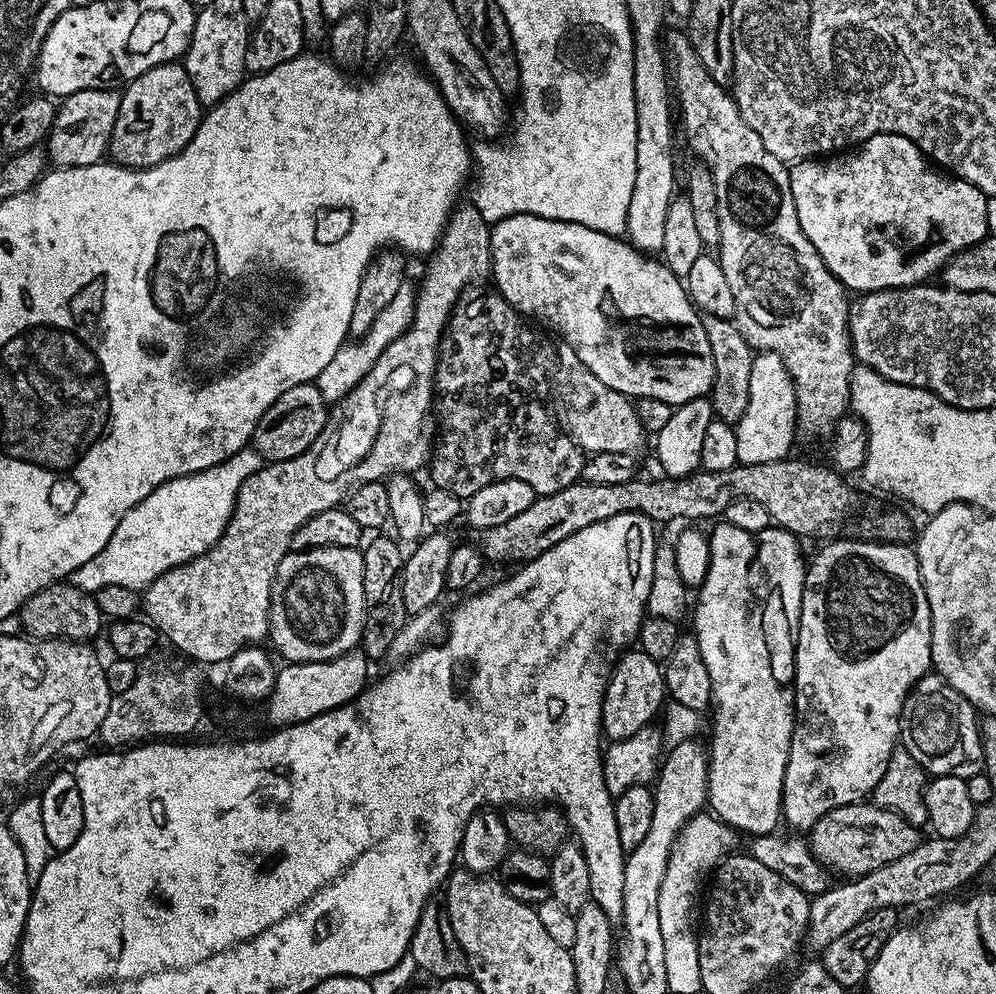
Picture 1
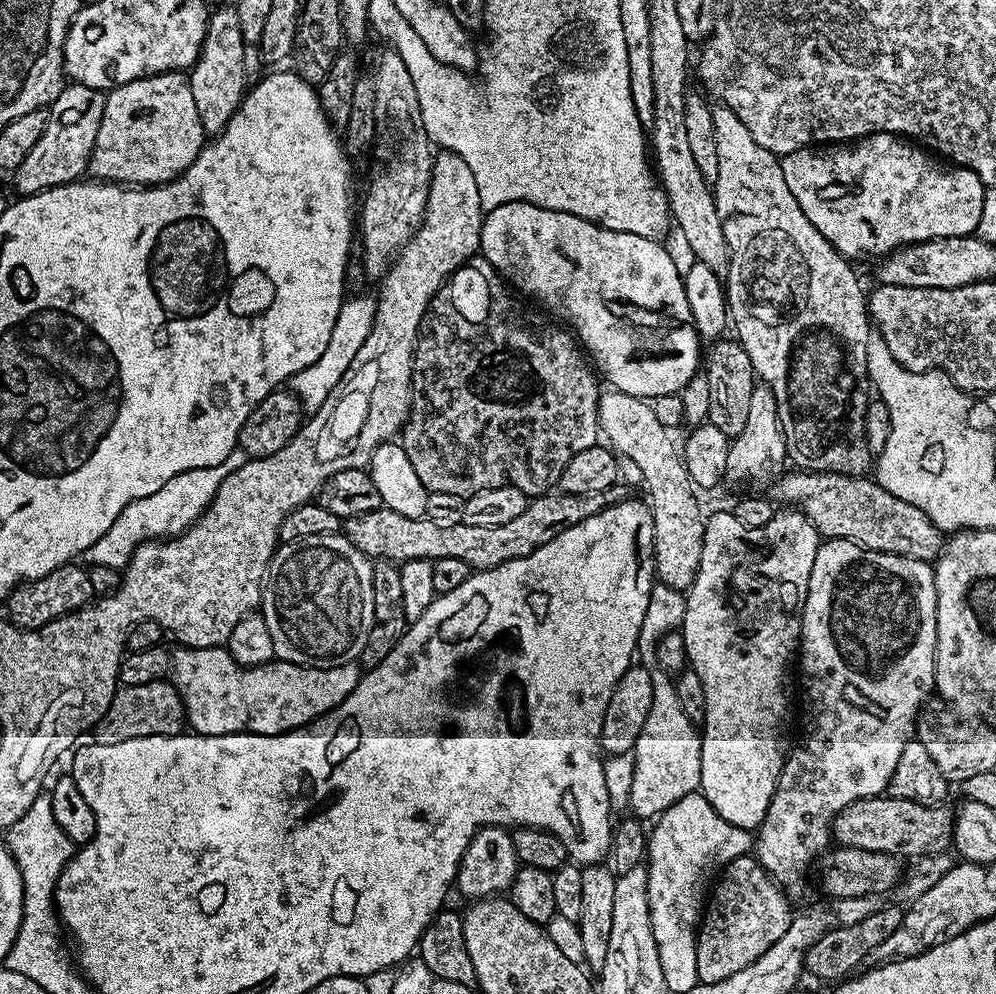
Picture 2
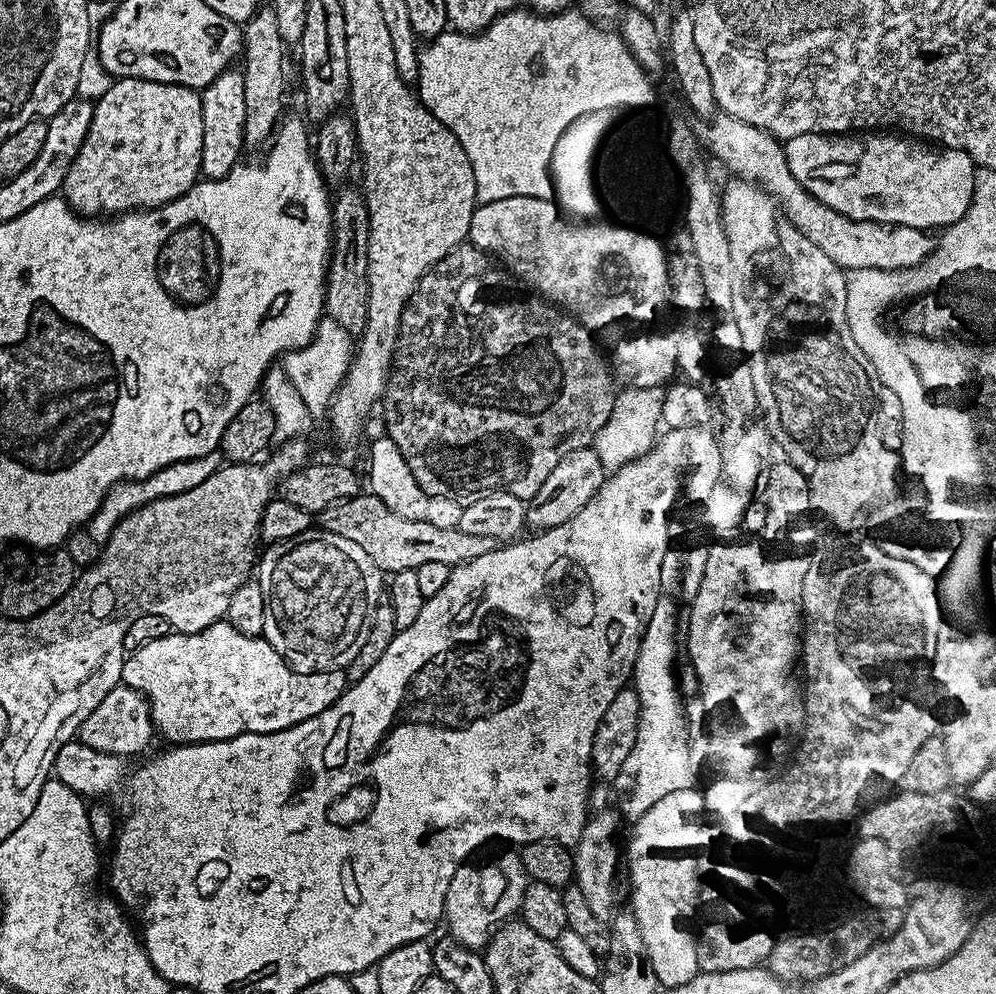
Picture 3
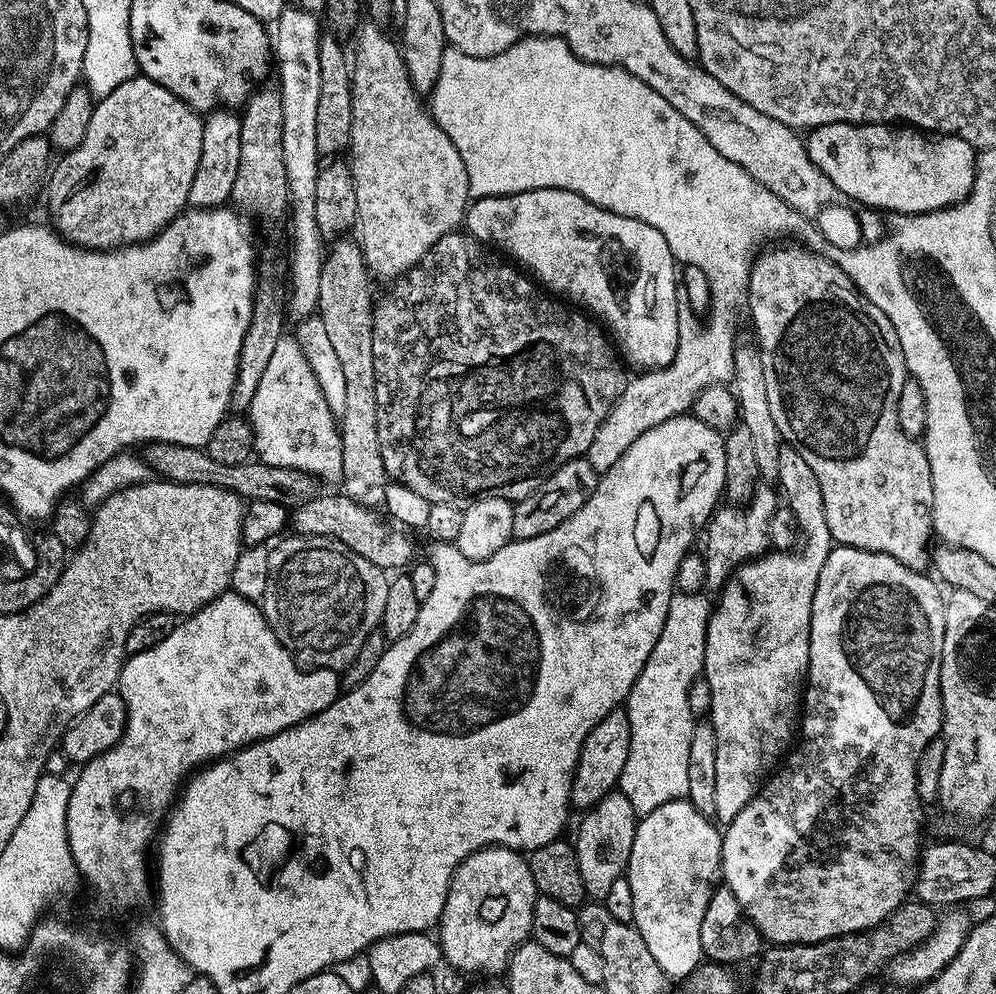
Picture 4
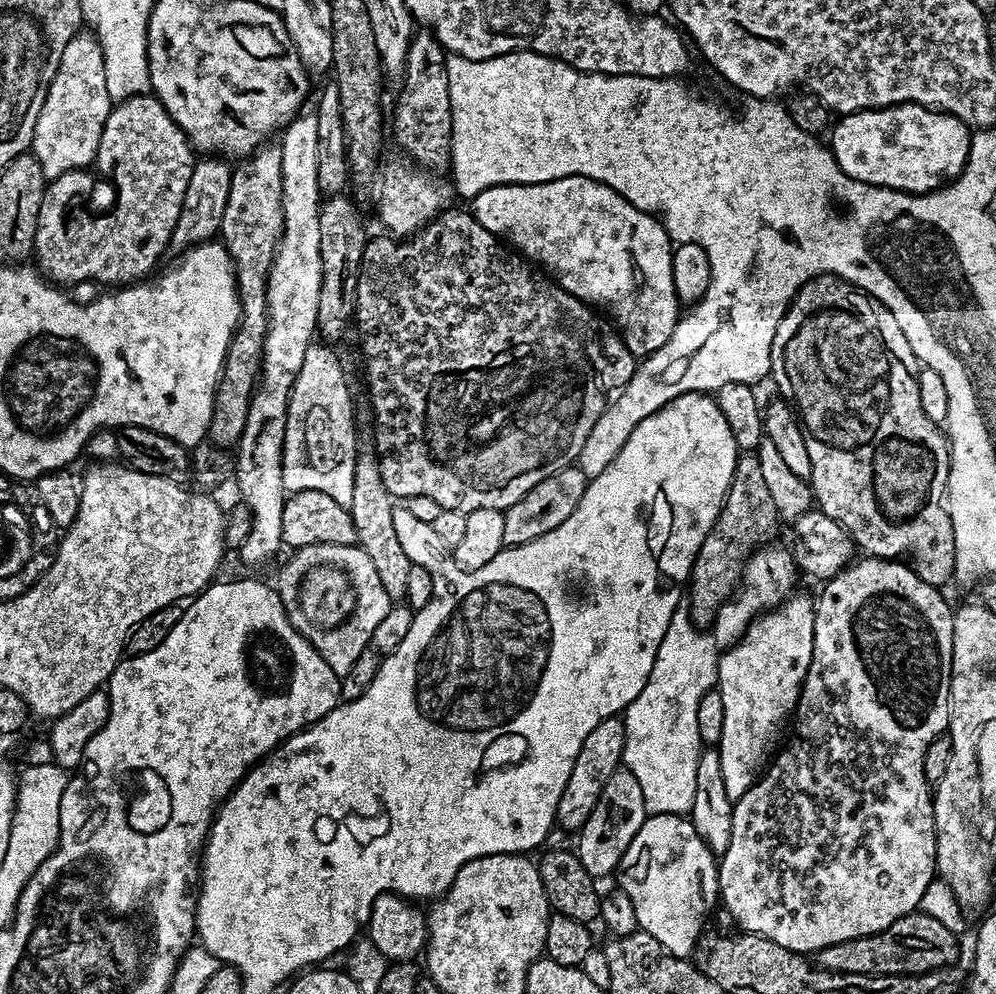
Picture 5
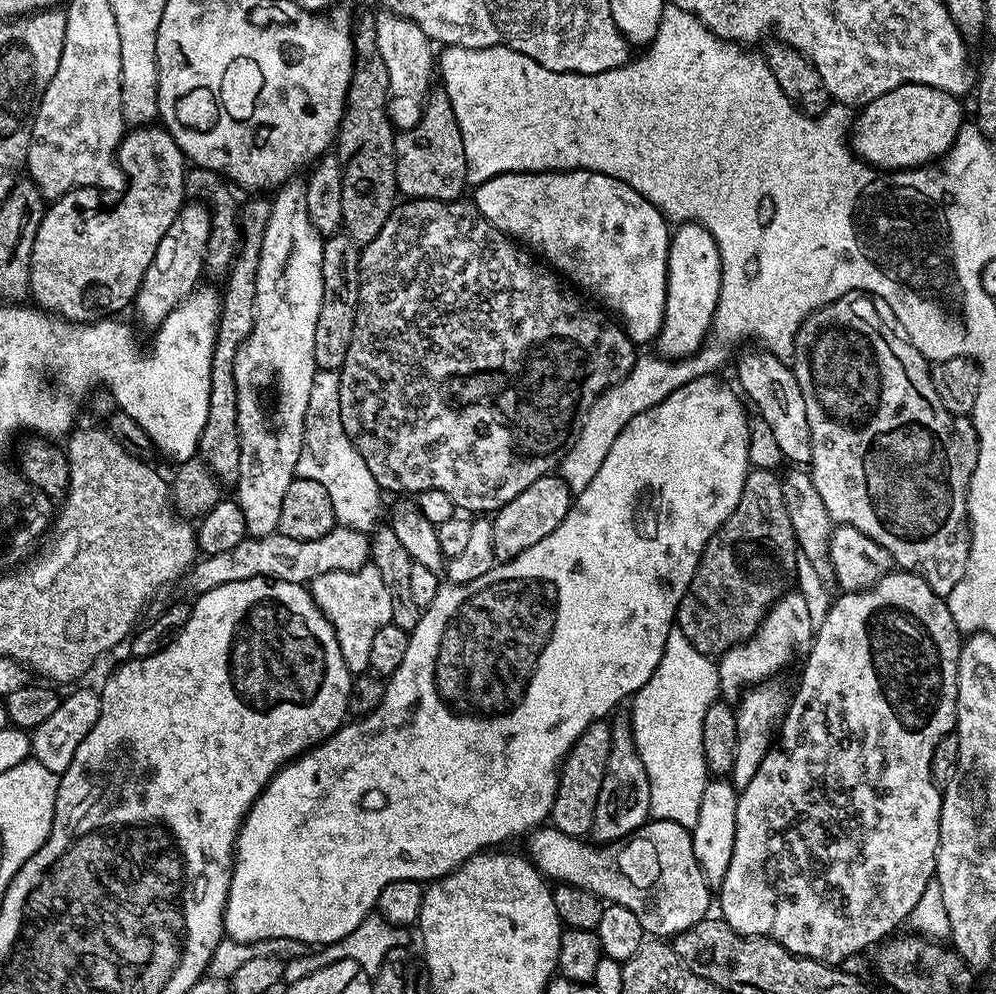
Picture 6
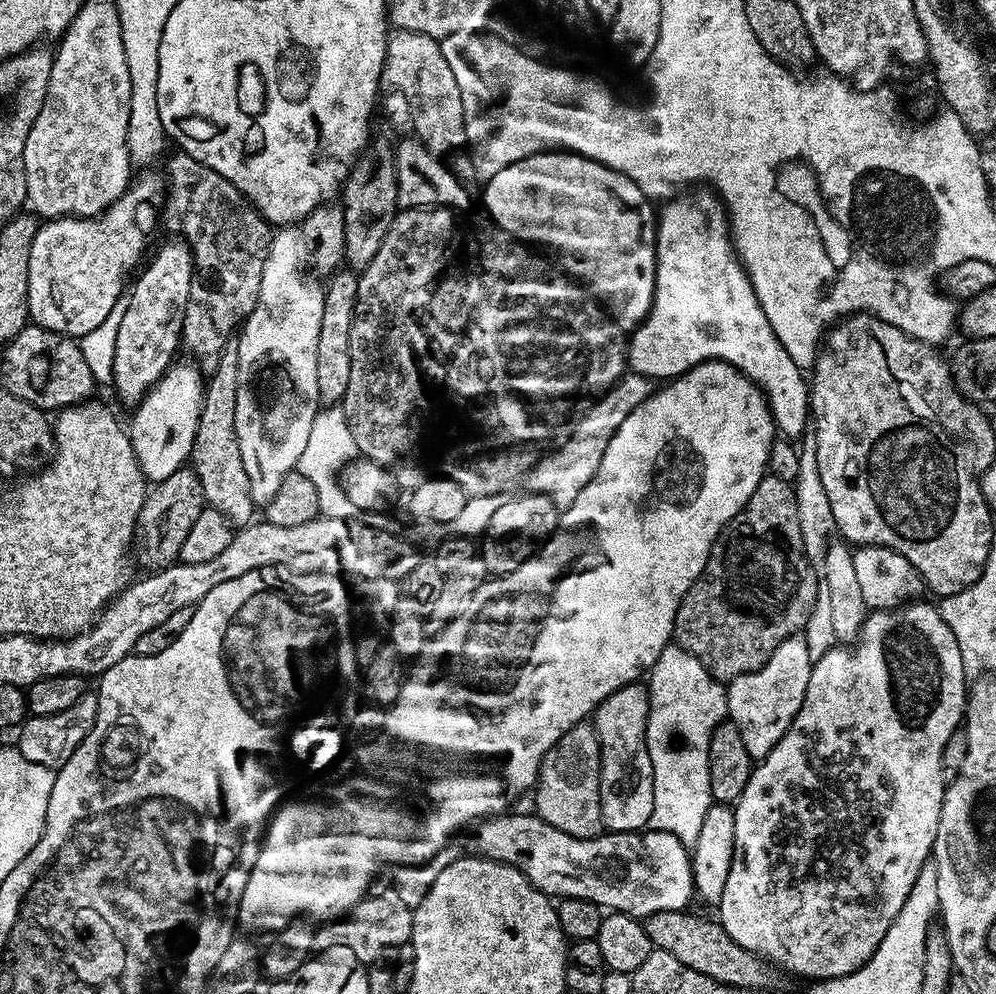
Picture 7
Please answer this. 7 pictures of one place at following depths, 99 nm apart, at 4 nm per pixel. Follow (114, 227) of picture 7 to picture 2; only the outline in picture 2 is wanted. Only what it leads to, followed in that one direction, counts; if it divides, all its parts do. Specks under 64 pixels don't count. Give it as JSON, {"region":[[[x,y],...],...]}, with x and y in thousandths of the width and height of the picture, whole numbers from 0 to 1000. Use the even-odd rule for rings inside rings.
{"region":[[[184,71],[144,76],[130,85],[118,85],[105,96],[102,123],[88,160],[87,176],[100,183],[126,187],[169,185],[193,166],[206,144],[207,134],[199,119],[199,107],[195,107],[195,91],[191,91],[189,76]]]}

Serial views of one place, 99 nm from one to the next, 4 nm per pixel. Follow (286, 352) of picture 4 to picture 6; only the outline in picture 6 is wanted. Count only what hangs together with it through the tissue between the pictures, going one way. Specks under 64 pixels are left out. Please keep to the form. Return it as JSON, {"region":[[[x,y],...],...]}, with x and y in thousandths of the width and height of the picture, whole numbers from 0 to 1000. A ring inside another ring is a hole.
{"region":[[[318,373],[311,388],[311,408],[307,408],[303,457],[297,466],[297,479],[302,483],[319,485],[331,497],[338,528],[372,536],[383,526],[382,499],[384,492],[376,485],[371,469],[363,465],[363,457],[351,445],[341,420],[340,373]],[[382,523],[382,524],[381,524]]]}

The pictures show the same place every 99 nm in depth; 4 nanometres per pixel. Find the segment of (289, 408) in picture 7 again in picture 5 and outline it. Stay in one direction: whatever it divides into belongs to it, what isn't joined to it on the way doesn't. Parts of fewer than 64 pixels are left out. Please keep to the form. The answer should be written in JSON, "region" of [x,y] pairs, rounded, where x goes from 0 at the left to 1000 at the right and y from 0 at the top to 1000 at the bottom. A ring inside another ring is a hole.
{"region":[[[305,111],[294,120],[293,124],[284,130],[282,139],[279,142],[279,148],[283,155],[283,215],[285,216],[285,234],[281,240],[281,246],[277,249],[277,259],[271,272],[269,281],[269,331],[267,332],[267,344],[265,345],[265,361],[259,379],[259,389],[253,396],[251,404],[251,416],[247,421],[247,433],[243,433],[241,446],[235,455],[235,487],[241,490],[240,502],[246,509],[253,514],[253,528],[251,529],[251,538],[248,539],[247,545],[239,552],[241,563],[249,571],[261,571],[264,567],[272,565],[277,554],[283,551],[285,542],[283,541],[283,513],[287,502],[287,492],[285,482],[283,481],[283,457],[285,456],[285,438],[287,437],[287,421],[289,420],[289,397],[293,395],[293,386],[297,382],[299,372],[303,372],[303,360],[307,360],[307,352],[313,349],[315,339],[318,337],[317,321],[319,320],[319,296],[323,288],[323,256],[319,252],[319,219],[321,218],[321,206],[323,204],[323,194],[319,191],[319,123],[312,112]]]}

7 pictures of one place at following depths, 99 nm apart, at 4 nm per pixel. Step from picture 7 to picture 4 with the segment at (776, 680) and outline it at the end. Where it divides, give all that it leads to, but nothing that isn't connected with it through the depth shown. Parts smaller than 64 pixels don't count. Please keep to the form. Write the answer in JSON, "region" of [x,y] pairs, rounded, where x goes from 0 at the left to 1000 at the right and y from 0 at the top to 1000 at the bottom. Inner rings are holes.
{"region":[[[775,489],[760,490],[759,496],[756,497],[754,503],[746,509],[728,509],[720,510],[715,516],[714,523],[709,528],[709,539],[711,535],[711,552],[705,557],[705,564],[708,569],[707,592],[713,594],[722,594],[727,591],[727,585],[748,566],[752,561],[762,561],[772,554],[772,539],[775,536],[775,522],[779,519],[781,503],[779,503],[780,492]]]}

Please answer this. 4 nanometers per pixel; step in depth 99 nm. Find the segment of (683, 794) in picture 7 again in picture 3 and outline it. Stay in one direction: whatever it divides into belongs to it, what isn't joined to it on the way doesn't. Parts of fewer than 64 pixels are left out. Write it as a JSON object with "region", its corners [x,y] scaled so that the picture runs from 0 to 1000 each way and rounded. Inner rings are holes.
{"region":[[[664,606],[659,609],[657,618],[643,648],[643,657],[639,663],[637,691],[643,707],[643,725],[641,726],[641,746],[633,755],[620,783],[616,786],[618,809],[628,826],[638,827],[658,811],[669,799],[689,795],[700,788],[700,770],[693,763],[693,743],[691,731],[687,725],[687,704],[679,693],[681,663],[679,655],[685,652],[685,624],[679,621],[680,609]]]}

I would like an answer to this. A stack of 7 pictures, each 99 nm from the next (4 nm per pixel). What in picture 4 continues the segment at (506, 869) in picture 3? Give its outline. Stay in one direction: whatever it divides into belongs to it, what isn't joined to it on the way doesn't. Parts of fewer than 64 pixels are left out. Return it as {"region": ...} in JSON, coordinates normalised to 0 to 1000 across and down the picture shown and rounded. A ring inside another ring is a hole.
{"region":[[[495,851],[469,861],[454,878],[454,889],[450,892],[448,911],[440,931],[441,952],[448,970],[462,978],[486,978],[482,980],[501,983],[509,975],[515,956],[534,941],[539,900],[530,866],[519,854]]]}

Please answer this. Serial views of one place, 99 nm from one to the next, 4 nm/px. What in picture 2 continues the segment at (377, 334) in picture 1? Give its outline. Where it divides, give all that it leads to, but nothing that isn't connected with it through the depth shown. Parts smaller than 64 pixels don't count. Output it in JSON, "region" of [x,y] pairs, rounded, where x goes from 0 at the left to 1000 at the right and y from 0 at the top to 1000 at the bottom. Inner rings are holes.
{"region":[[[374,297],[346,301],[344,308],[341,309],[339,320],[336,321],[331,343],[327,346],[323,359],[308,369],[307,372],[293,378],[289,385],[293,396],[301,404],[304,415],[312,419],[323,408],[329,396],[343,381],[360,349],[366,344],[367,337],[371,336],[371,329],[374,328],[377,319],[378,301]]]}

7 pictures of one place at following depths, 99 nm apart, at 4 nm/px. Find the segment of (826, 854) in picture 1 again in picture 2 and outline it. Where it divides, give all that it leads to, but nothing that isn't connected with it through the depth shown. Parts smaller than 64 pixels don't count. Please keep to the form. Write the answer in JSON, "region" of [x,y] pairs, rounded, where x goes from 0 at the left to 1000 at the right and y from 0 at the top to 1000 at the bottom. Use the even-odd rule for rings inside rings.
{"region":[[[883,800],[849,811],[835,828],[835,840],[850,852],[861,855],[885,857],[905,863],[937,861],[953,856],[957,824],[957,814],[952,814],[952,811],[923,809],[917,805]]]}

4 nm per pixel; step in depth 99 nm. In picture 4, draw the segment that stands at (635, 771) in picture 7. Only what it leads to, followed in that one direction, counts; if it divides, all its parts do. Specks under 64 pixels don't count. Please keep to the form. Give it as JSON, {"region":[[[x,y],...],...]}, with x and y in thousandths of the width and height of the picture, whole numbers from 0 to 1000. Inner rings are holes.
{"region":[[[616,795],[608,799],[604,807],[587,816],[584,823],[586,826],[583,827],[582,834],[576,842],[580,859],[580,875],[584,875],[587,898],[594,903],[604,903],[612,899],[613,889],[630,878],[641,822],[637,811],[633,811],[633,803]]]}

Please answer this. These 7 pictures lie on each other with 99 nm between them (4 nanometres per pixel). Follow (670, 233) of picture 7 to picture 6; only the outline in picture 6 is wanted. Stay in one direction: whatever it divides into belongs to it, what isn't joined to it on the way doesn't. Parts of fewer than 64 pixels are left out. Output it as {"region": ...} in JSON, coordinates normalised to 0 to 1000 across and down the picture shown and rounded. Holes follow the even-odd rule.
{"region":[[[687,223],[674,234],[671,246],[671,299],[667,309],[667,326],[661,339],[662,357],[686,362],[703,353],[715,333],[715,321],[723,295],[725,272],[721,247],[703,225]],[[770,352],[762,353],[751,354],[744,360],[739,370],[739,378],[743,381],[742,393],[759,405],[758,413],[767,422],[769,429],[777,433],[777,442],[781,445],[781,453],[785,453],[787,463],[795,469],[814,468],[815,446],[813,425],[809,425],[809,400],[805,400],[799,378],[784,359]]]}

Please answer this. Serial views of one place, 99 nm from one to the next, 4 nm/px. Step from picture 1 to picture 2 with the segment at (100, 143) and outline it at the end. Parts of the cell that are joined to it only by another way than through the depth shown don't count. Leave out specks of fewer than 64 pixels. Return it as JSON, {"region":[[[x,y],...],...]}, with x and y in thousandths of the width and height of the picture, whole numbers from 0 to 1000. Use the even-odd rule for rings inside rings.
{"region":[[[75,82],[69,84],[62,95],[58,95],[56,102],[47,110],[48,122],[42,139],[38,139],[38,143],[34,143],[34,151],[15,166],[12,185],[16,188],[17,198],[33,197],[59,185],[75,185],[87,174],[94,139],[98,139],[98,127],[102,123],[104,99],[105,94],[101,90]]]}

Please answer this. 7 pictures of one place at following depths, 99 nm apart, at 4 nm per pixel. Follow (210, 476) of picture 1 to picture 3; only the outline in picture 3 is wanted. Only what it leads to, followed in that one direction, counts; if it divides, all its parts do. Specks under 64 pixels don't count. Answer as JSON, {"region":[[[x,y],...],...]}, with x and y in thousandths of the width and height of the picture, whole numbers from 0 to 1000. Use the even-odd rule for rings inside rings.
{"region":[[[216,454],[199,461],[175,465],[171,469],[159,473],[154,479],[148,479],[146,483],[134,483],[117,487],[115,491],[111,491],[104,498],[104,503],[100,506],[100,514],[88,524],[86,532],[90,537],[90,541],[94,541],[96,546],[103,549],[110,541],[112,534],[116,532],[116,526],[124,519],[131,518],[136,511],[142,511],[145,507],[150,507],[152,503],[178,499],[184,495],[195,493],[195,489],[200,489],[202,485],[207,485],[207,481],[211,481],[211,477],[218,475],[222,469],[222,456]]]}

